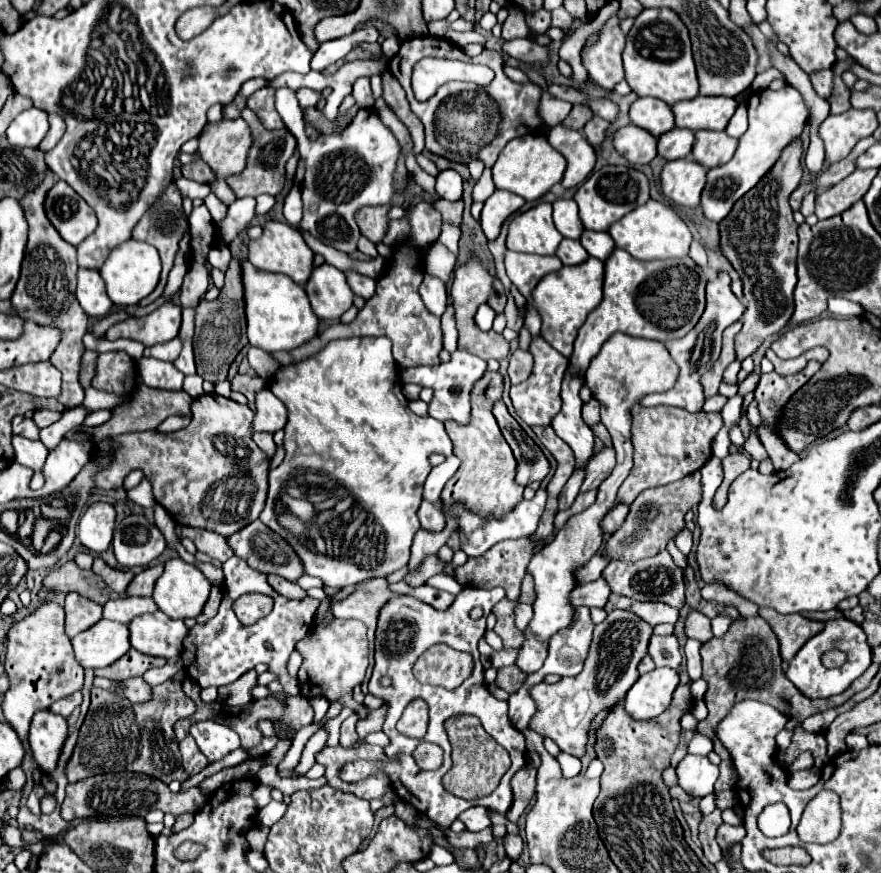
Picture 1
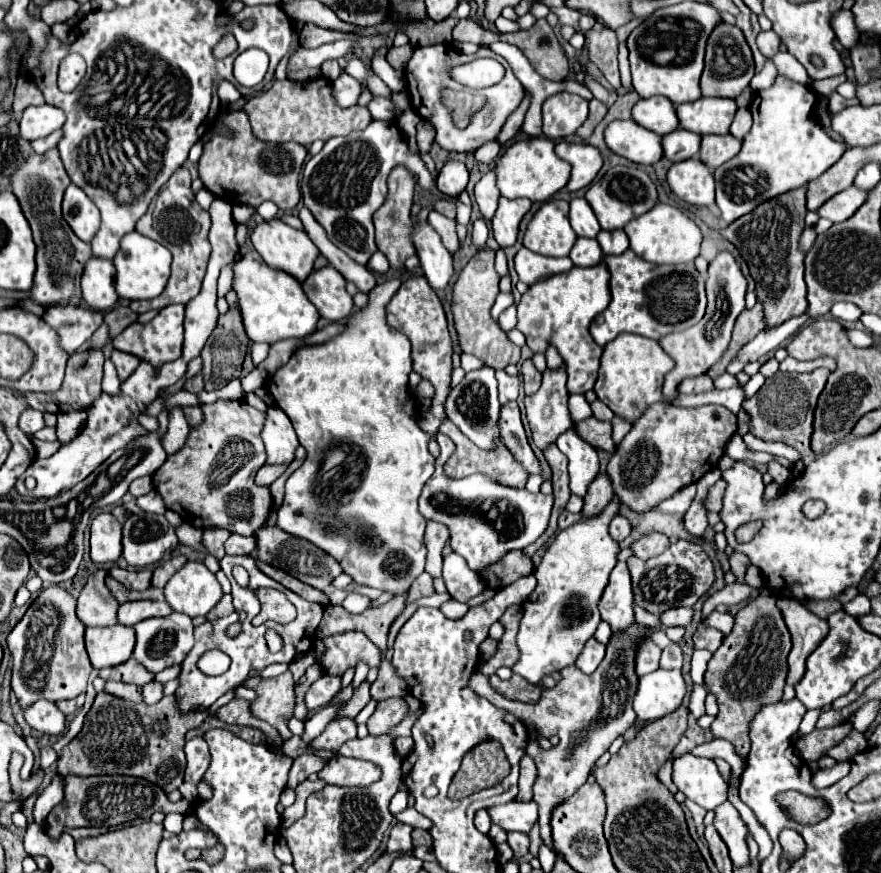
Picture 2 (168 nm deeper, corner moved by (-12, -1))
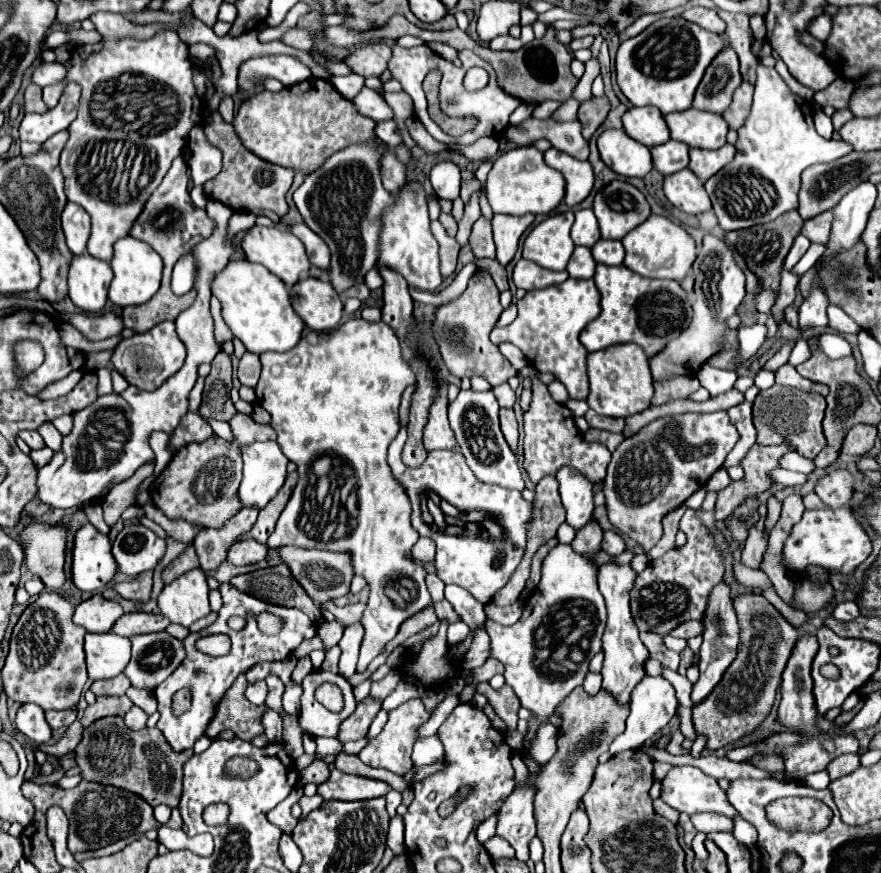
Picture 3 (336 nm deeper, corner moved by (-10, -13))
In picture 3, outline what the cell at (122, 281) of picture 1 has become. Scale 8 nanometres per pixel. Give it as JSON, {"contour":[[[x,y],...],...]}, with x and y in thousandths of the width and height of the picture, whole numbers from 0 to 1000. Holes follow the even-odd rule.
{"contour":[[[150,270],[136,273],[129,279],[129,296],[125,300],[129,309],[127,325],[123,330],[123,341],[134,348],[134,351],[157,351],[168,346],[182,330],[182,318],[184,318],[184,296],[161,275],[154,275]]]}

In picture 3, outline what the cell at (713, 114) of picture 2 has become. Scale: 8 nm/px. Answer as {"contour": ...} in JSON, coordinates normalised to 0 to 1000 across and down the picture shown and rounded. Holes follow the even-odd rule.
{"contour":[[[781,124],[758,131],[756,142],[760,147],[760,158],[776,163],[783,170],[813,172],[824,165],[826,142],[817,131]]]}

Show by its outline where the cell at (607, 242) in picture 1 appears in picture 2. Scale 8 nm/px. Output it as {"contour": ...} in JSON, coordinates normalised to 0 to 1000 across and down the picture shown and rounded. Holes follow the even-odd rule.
{"contour":[[[683,263],[679,270],[677,270],[681,284],[686,286],[688,293],[697,293],[697,291],[706,291],[713,286],[713,270],[708,263],[697,263],[697,266],[688,266]]]}

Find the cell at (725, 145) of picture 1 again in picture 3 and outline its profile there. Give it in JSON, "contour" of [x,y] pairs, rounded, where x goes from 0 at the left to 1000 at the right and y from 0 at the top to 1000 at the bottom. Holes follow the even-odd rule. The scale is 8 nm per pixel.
{"contour":[[[822,165],[815,172],[790,172],[783,170],[783,188],[781,192],[792,202],[795,208],[801,208],[806,202],[810,202],[822,188],[826,188],[833,181],[833,167]]]}

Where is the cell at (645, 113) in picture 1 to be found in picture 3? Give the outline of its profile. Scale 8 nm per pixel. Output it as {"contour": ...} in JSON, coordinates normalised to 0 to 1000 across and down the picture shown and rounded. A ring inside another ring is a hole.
{"contour":[[[740,121],[715,124],[706,133],[706,140],[708,140],[708,151],[736,170],[749,167],[760,160],[758,144],[747,124]]]}

